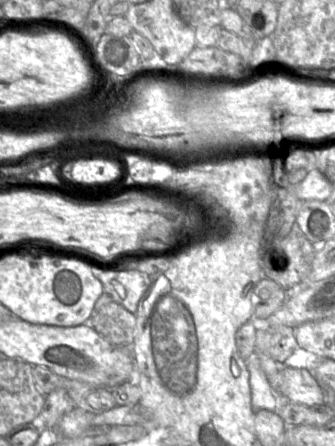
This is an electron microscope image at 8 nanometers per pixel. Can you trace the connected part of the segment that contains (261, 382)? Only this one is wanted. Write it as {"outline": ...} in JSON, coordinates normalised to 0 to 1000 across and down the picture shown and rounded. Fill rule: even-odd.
{"outline":[[[755,791],[734,807],[743,836],[743,865],[749,877],[749,906],[755,919],[827,922],[836,908],[836,888],[815,877],[767,798]]]}

